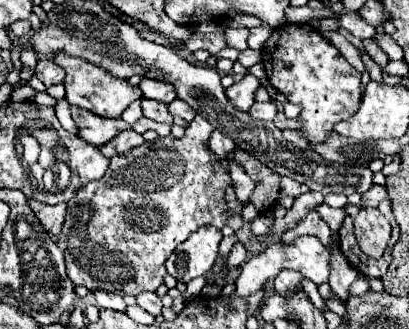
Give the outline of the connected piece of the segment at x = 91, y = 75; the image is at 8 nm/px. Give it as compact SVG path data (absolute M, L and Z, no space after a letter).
M63 53L55 55L53 61L57 65L61 65L67 75L65 75L65 99L69 101L69 105L77 105L77 107L83 107L87 111L93 111L95 115L101 115L101 117L121 117L121 113L137 99L141 99L141 91L139 87L131 87L125 79L117 79L117 77L111 77L107 71L103 71L101 67L85 61L85 59L77 59L77 57L67 57Z

